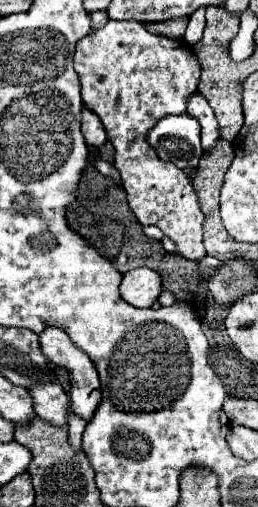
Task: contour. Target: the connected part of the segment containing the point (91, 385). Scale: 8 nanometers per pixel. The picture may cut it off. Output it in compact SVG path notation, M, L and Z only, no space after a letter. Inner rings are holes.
M44 328L40 332L40 344L42 344L42 350L44 350L46 358L54 366L64 366L70 372L70 376L72 376L70 378L70 384L72 384L70 404L72 404L72 410L74 410L76 416L86 418L86 422L90 422L90 418L94 416L94 412L100 404L100 380L98 380L96 366L92 364L92 360L84 352L80 352L80 348L74 346L74 342L68 338L68 334L62 328Z

